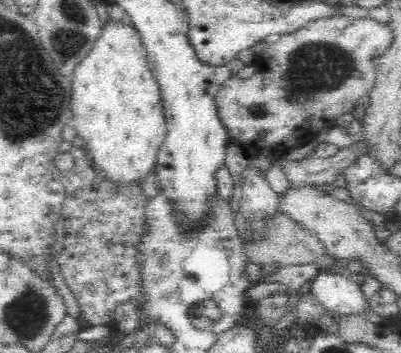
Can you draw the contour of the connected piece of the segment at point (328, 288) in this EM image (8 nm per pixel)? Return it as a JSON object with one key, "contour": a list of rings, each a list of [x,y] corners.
{"contour":[[[320,273],[310,287],[323,308],[335,315],[350,316],[366,309],[361,285],[348,280],[347,275]]]}

